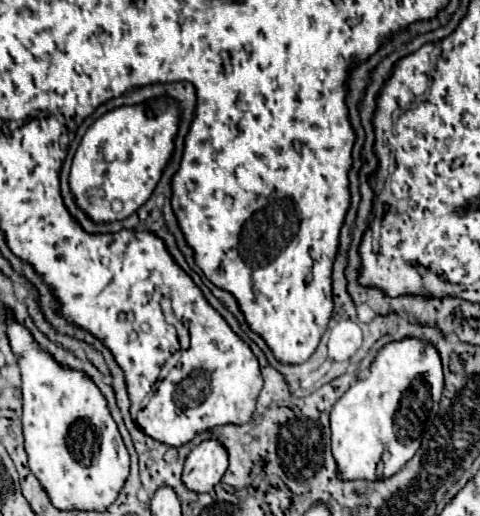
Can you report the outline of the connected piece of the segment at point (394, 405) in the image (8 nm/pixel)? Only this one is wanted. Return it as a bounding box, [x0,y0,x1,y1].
[330,337,444,479]

